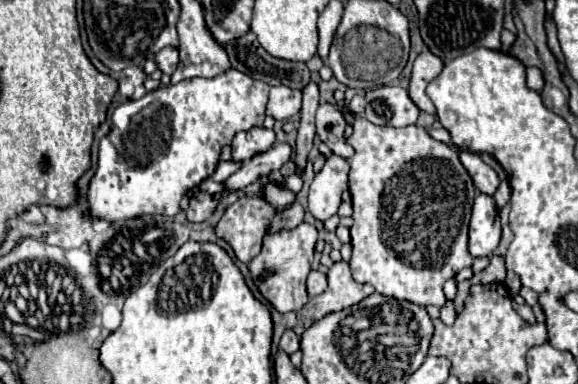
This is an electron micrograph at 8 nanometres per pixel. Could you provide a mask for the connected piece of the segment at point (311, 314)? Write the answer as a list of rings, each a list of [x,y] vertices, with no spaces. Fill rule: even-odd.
[[[338,261],[328,271],[328,289],[322,295],[312,297],[300,309],[300,321],[304,329],[308,329],[324,315],[352,307],[354,303],[360,303],[364,297],[366,297],[364,285],[352,279],[350,265],[344,261]]]

